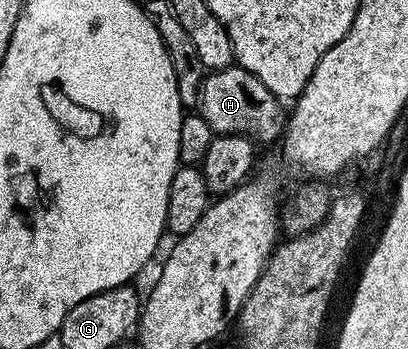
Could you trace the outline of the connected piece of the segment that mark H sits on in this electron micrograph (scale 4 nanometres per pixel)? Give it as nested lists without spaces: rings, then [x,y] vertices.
[[[239,66],[209,71],[205,75],[204,85],[200,87],[198,114],[204,119],[206,126],[210,126],[210,130],[218,136],[250,136],[253,141],[261,145],[262,143],[275,145],[283,137],[286,123],[285,109],[283,112],[280,107],[282,104],[277,96],[270,90],[266,90],[266,86],[262,86],[262,82],[258,82],[258,78],[250,74],[250,70]]]

